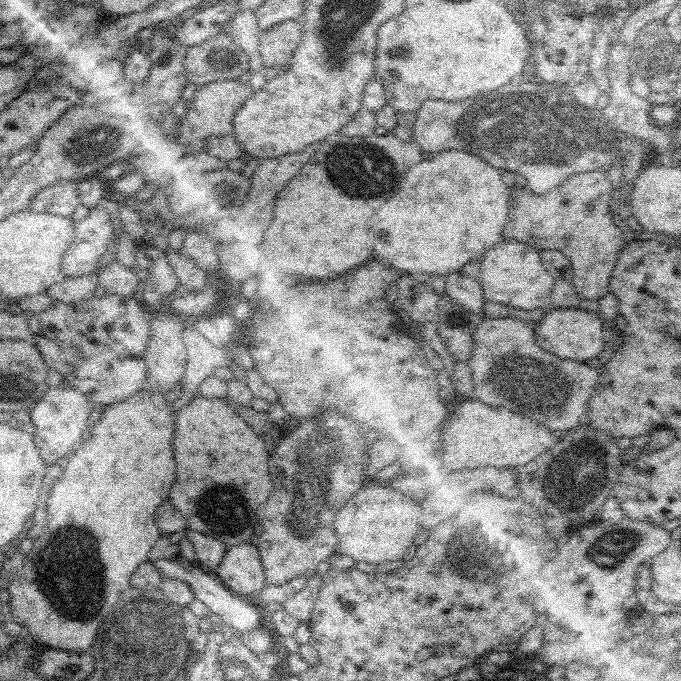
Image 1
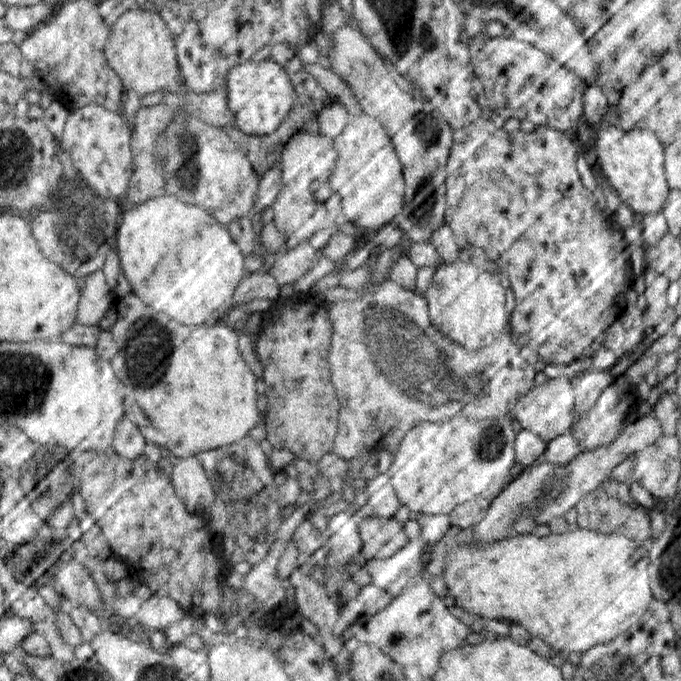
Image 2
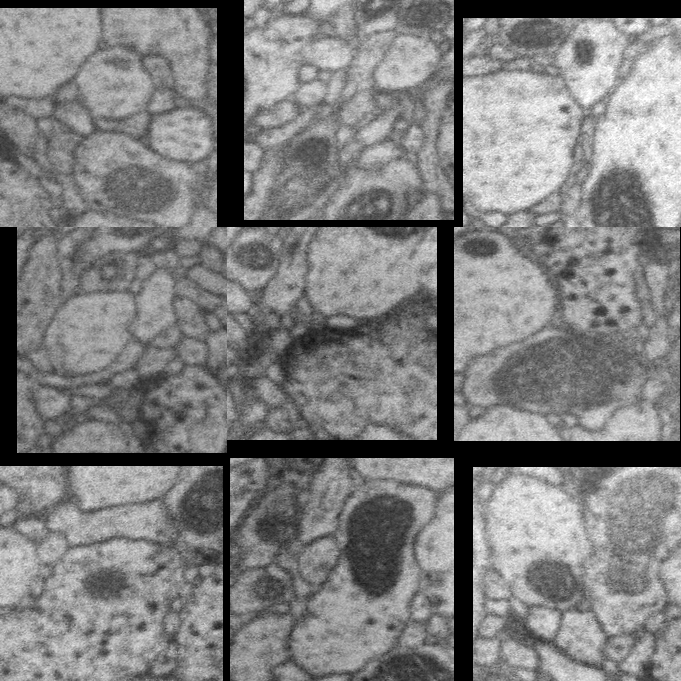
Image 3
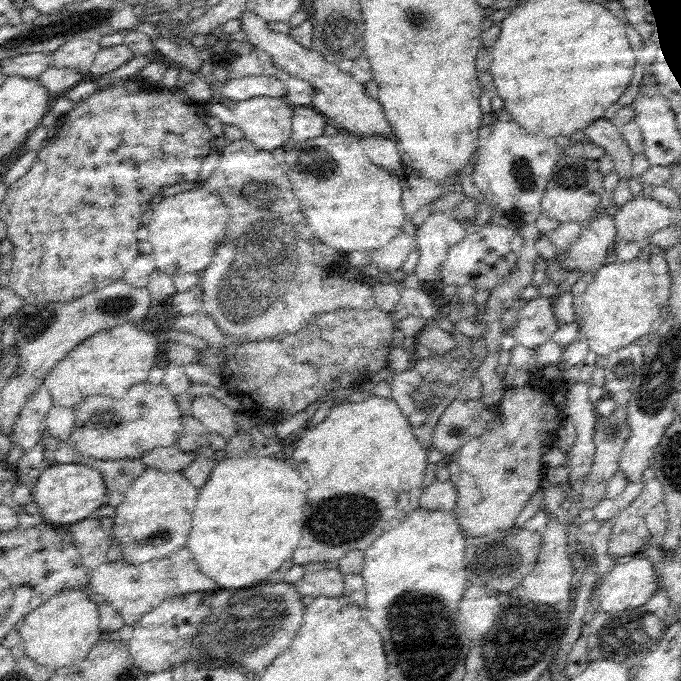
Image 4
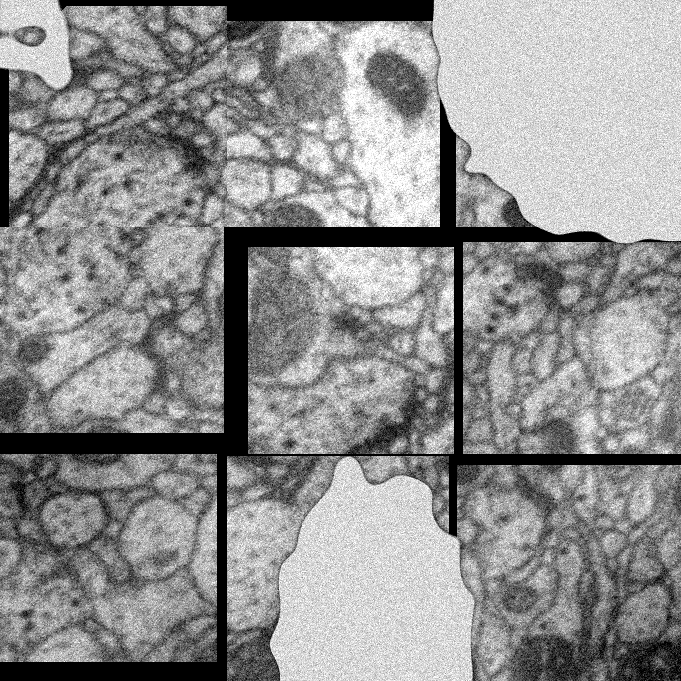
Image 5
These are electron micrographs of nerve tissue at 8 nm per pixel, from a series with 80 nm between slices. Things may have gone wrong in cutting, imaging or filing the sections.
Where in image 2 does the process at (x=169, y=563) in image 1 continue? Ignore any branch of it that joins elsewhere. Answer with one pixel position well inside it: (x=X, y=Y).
(x=586, y=394)

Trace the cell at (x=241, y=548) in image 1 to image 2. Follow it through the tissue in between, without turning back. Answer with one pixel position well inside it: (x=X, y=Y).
(x=548, y=410)

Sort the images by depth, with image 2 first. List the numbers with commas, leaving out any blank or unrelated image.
2, 4, 5, 3, 1

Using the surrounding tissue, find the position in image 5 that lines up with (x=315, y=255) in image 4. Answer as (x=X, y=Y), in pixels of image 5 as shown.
(x=332, y=311)

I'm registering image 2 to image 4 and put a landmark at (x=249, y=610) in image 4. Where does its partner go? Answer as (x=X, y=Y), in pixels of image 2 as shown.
(x=90, y=230)

